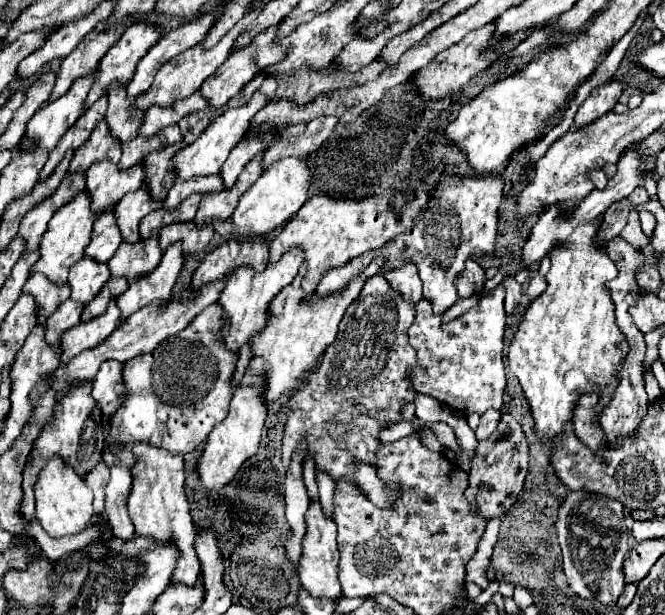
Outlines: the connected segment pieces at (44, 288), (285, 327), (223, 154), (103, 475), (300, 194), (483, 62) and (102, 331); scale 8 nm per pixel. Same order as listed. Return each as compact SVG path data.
M29 275L23 291L33 295L39 303L39 323L45 325L47 315L51 315L59 307L59 303L69 297L71 287L67 287L67 283L63 283L63 287L55 287L55 283L51 283L51 279L47 279L45 275Z
M375 257L363 273L359 273L351 283L347 283L345 291L339 291L339 293L327 295L327 297L315 297L313 293L305 293L301 287L303 275L307 273L307 263L303 263L299 269L299 275L293 279L293 283L287 285L283 291L279 291L279 295L275 295L275 299L267 307L267 313L269 313L267 327L253 339L253 355L261 355L271 363L271 375L267 379L267 387L265 387L267 403L277 399L281 393L285 393L289 389L297 389L301 379L317 367L317 357L325 351L325 347L329 343L335 341L337 325L339 325L345 309L357 299L363 283L371 275L379 273L381 269L383 269L383 257Z
M255 91L255 95L249 99L249 103L237 107L237 109L229 109L227 113L219 115L219 119L213 119L211 125L207 127L207 131L203 131L203 135L199 135L199 139L193 143L193 145L187 145L183 147L175 159L173 159L173 167L175 167L175 173L177 173L177 179L185 181L185 179L191 179L191 177L197 177L197 175L215 175L219 173L221 165L225 163L229 151L243 139L245 131L251 127L251 119L255 117L255 113L267 103L267 95L263 95L261 91Z
M99 461L97 467L93 467L91 471L87 471L87 477L83 477L85 483L91 487L95 499L93 499L93 507L95 513L103 513L103 505L105 505L105 485L109 479L109 467Z
M283 157L275 163L271 163L239 199L239 205L231 217L233 231L239 239L253 239L263 237L271 229L279 227L287 219L291 219L307 201L307 191L311 183L311 173L305 159L295 157Z
M495 21L467 33L459 43L451 45L449 49L441 51L433 63L429 63L427 67L423 67L417 77L415 77L415 85L419 87L419 93L425 101L429 99L441 99L441 97L457 97L461 93L461 87L465 83L469 83L471 77L475 77L477 73L485 73L491 65L491 59L495 57L495 51L511 51L511 47L515 47L515 43L523 41L533 29L529 27L529 31L515 31L515 35L507 35L507 39L503 39L503 43L493 43L491 45L491 31L495 29Z
M111 299L107 305L107 311L99 315L99 319L91 319L87 323L79 323L79 327L71 327L63 333L63 355L61 361L67 363L75 355L79 355L85 349L93 349L99 343L103 343L117 327L119 327L119 307L117 299Z

